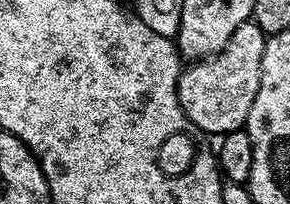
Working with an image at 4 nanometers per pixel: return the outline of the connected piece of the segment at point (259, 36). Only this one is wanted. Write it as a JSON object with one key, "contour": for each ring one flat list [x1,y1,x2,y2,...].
{"contour":[[253,22,240,24,232,32,232,40,210,58,194,60,178,75,178,103,180,108,207,136,221,136,245,127,252,100,260,92,260,64,264,60,267,34]]}

